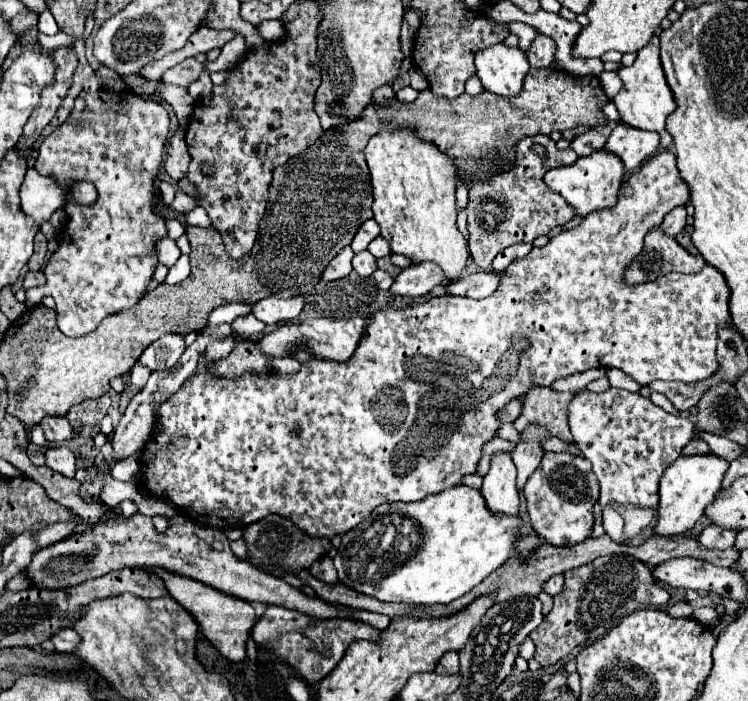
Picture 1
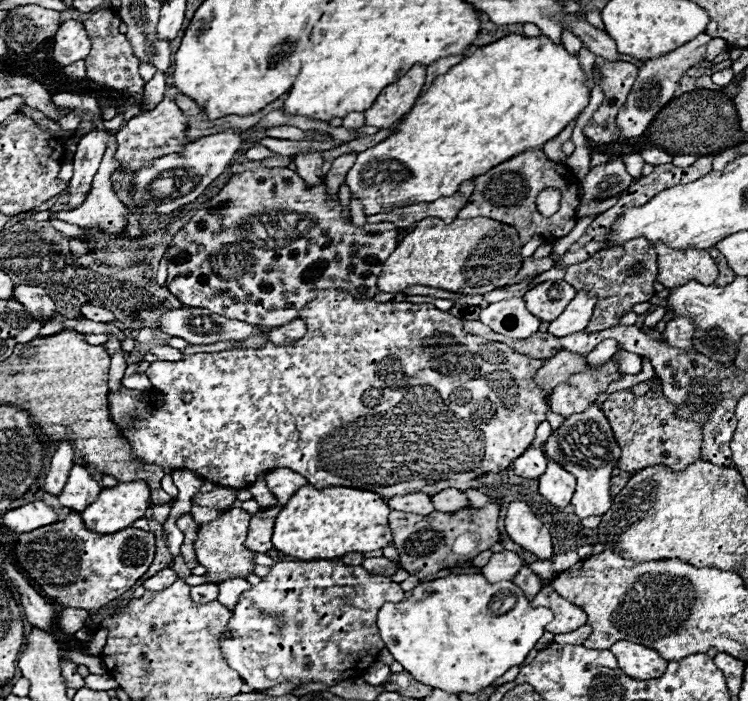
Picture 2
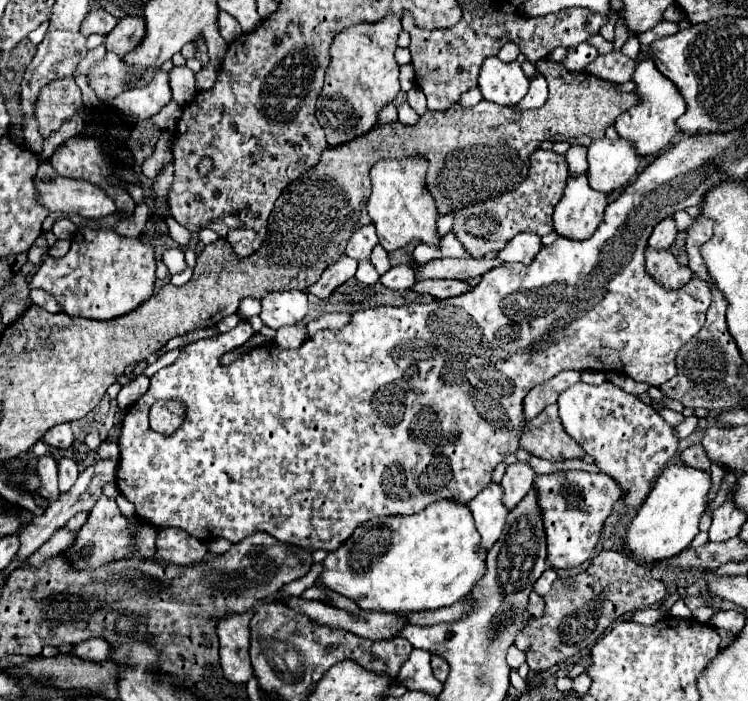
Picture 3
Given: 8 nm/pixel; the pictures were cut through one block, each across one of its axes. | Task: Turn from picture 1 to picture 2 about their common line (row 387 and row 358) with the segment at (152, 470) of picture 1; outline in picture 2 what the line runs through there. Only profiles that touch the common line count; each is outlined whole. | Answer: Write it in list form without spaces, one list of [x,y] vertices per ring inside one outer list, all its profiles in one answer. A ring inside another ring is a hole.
[[[324,290],[318,294],[316,300],[308,302],[306,308],[300,312],[300,318],[306,322],[306,336],[290,346],[272,346],[270,342],[260,350],[228,350],[228,352],[214,352],[214,354],[192,354],[182,356],[178,362],[152,362],[146,370],[152,386],[156,392],[166,396],[166,406],[158,408],[158,412],[152,414],[140,414],[136,426],[124,430],[124,436],[132,444],[132,454],[142,458],[148,464],[162,466],[164,472],[172,474],[174,470],[192,470],[200,474],[200,478],[210,480],[224,488],[246,488],[250,486],[258,472],[262,470],[274,470],[274,468],[290,468],[298,474],[302,474],[314,488],[326,488],[326,486],[350,486],[360,490],[378,492],[384,498],[406,494],[406,492],[426,492],[434,494],[438,488],[458,488],[466,490],[470,488],[470,482],[474,478],[480,478],[484,474],[496,474],[502,472],[516,460],[534,440],[534,432],[540,422],[546,420],[548,412],[548,398],[546,392],[534,382],[534,374],[546,364],[546,360],[534,360],[524,354],[514,352],[506,344],[482,340],[480,336],[466,334],[462,328],[462,320],[452,316],[450,312],[438,310],[434,304],[412,304],[412,302],[388,302],[378,304],[374,300],[358,302],[348,292],[340,290]],[[190,392],[192,400],[188,404],[182,402],[182,396]]]

